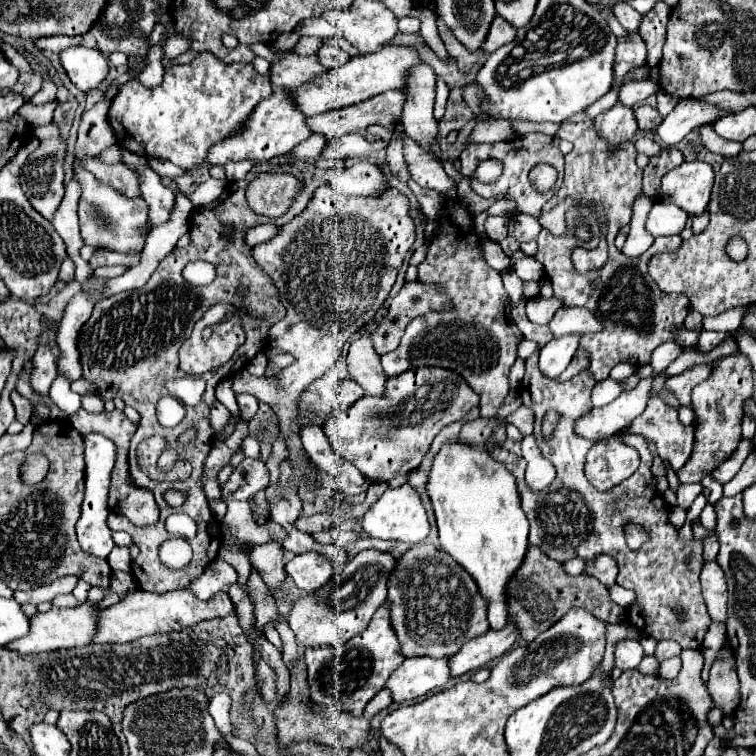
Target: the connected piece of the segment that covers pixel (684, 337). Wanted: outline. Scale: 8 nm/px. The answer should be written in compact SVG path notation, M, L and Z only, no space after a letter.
M681 326L679 328L679 338L675 338L675 342L679 346L695 346L697 340L699 340L699 334L701 334L699 330L689 330L689 328Z

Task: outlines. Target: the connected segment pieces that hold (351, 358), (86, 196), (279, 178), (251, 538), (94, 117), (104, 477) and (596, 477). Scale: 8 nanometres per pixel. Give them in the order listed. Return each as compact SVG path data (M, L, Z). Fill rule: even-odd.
M383 304L383 308L375 314L375 318L357 334L359 338L355 338L351 342L351 348L349 348L349 354L347 354L349 378L355 380L367 394L375 394L375 396L383 396L387 376L383 374L381 360L379 360L377 352L373 350L371 334L375 332L377 324L385 316L387 316L387 304Z
M75 168L75 178L83 186L83 194L79 200L79 224L85 244L93 244L115 252L141 252L145 236L139 234L139 228L147 222L147 204L143 202L143 198L131 200L121 196L113 188L99 184L95 176L85 168Z
M265 174L249 184L247 202L253 212L277 218L287 212L299 188L301 182L291 174Z
M221 496L221 500L227 504L227 514L223 516L223 520L221 520L221 524L225 526L225 530L231 534L231 536L235 536L237 540L241 540L241 542L251 543L253 545L260 545L267 542L272 536L273 540L284 540L287 536L286 530L277 524L277 522L265 522L265 524L259 524L259 522L255 522L253 520L253 516L251 516L251 510L249 510L249 504L247 502L237 502L237 500L225 500L223 496Z
M103 96L91 110L83 112L79 122L79 136L75 142L75 164L81 166L81 156L99 156L105 148L117 144L115 132L107 122L109 100Z
M85 434L83 438L85 438L85 500L83 500L83 514L77 522L77 538L85 552L99 558L107 558L115 546L111 540L111 530L105 522L109 516L107 492L109 492L111 470L115 464L115 444L103 434Z
M619 434L603 438L591 446L585 460L585 476L599 490L607 492L629 478L639 466L639 456Z

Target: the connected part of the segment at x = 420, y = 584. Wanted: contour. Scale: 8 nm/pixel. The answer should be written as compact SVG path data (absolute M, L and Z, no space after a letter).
M419 542L397 558L395 574L387 582L391 604L391 626L399 636L403 658L413 656L453 656L465 642L489 630L487 606L477 582L447 552L433 544Z

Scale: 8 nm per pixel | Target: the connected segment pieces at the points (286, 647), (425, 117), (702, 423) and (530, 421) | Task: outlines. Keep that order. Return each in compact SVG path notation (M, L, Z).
M279 622L277 624L277 630L279 630L281 642L283 642L283 660L285 660L287 668L289 668L289 662L299 656L299 646L297 646L295 636L291 634L291 630L289 630L289 626L285 622Z
M423 62L415 76L411 74L411 82L403 86L407 90L407 102L403 106L403 126L407 128L407 136L417 140L423 148L431 148L431 142L437 136L437 122L433 118L433 100L435 100L435 72L429 64Z
M741 352L719 358L711 376L691 390L691 408L695 412L695 442L693 454L687 464L677 470L679 484L699 482L705 474L713 472L721 462L725 462L741 442L741 420L745 400L753 392L753 366L749 358Z
M521 406L519 410L515 410L513 414L509 414L509 416L505 418L505 426L507 426L507 424L515 424L523 436L529 436L529 434L533 434L535 414L533 414L527 406Z

